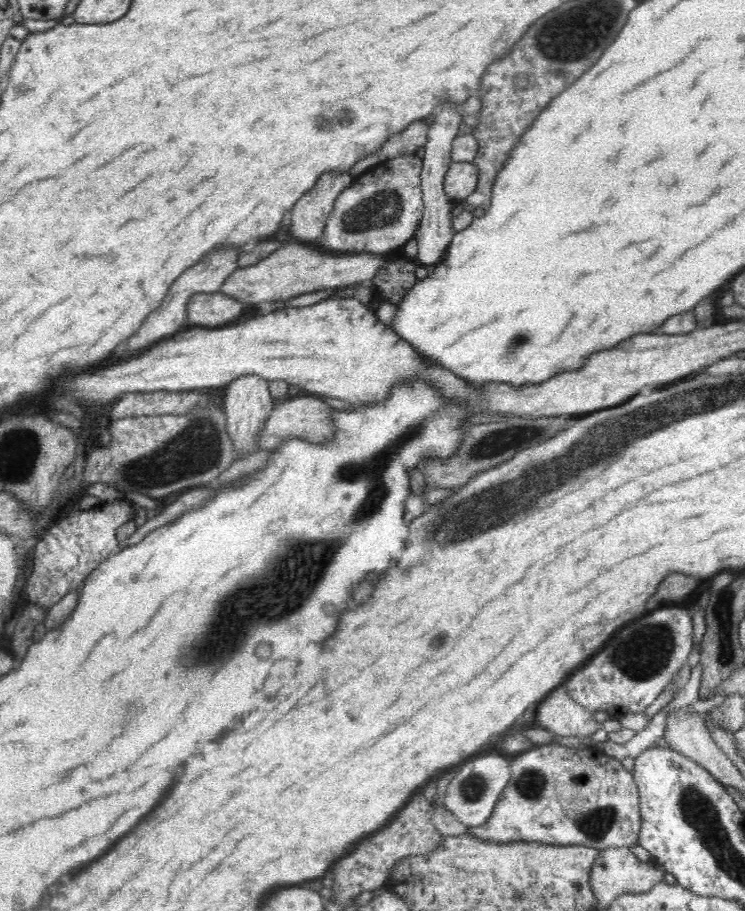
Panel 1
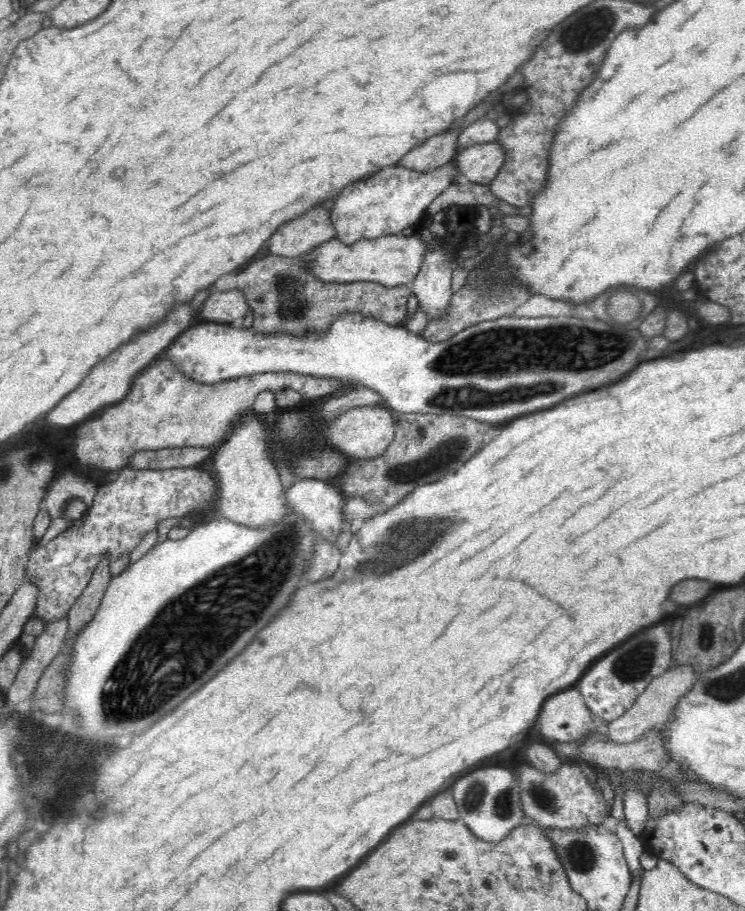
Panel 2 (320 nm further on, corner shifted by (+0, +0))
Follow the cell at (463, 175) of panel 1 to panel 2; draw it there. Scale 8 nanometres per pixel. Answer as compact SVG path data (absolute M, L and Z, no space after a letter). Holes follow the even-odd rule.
M496 141L459 149L454 160L458 165L459 178L470 183L488 185L504 164L504 152L504 147Z

